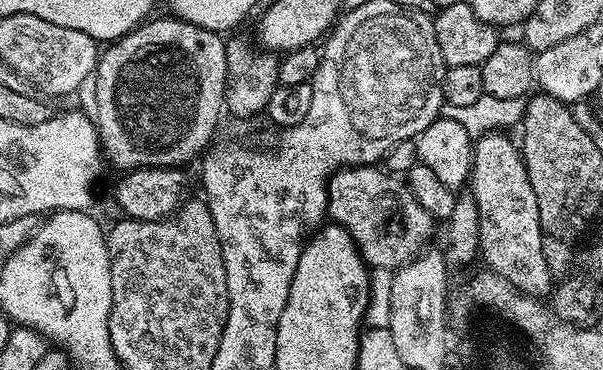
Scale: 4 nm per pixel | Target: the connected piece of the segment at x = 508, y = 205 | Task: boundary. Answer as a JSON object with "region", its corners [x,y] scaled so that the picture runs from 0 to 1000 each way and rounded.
{"region":[[[834,354],[808,357],[788,381],[783,403],[783,470],[779,524],[793,557],[796,592],[796,678],[806,724],[839,751],[857,784],[872,797],[902,805],[919,778],[919,741],[905,719],[905,692],[899,686],[899,622],[892,600],[892,535],[886,535],[886,503],[872,470],[869,424],[862,416],[857,381]]]}

